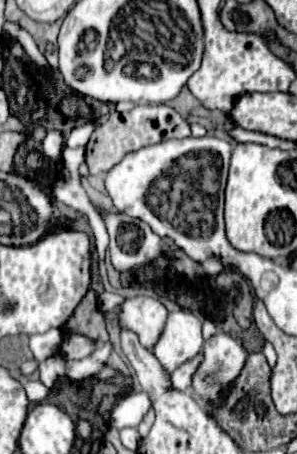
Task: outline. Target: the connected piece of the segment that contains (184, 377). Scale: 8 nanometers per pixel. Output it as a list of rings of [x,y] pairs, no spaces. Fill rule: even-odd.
[[[198,354],[196,358],[184,362],[180,368],[176,368],[176,372],[170,376],[170,388],[174,388],[174,390],[186,390],[190,386],[190,378],[192,378],[194,370],[198,368],[200,360],[202,360],[202,354]]]

